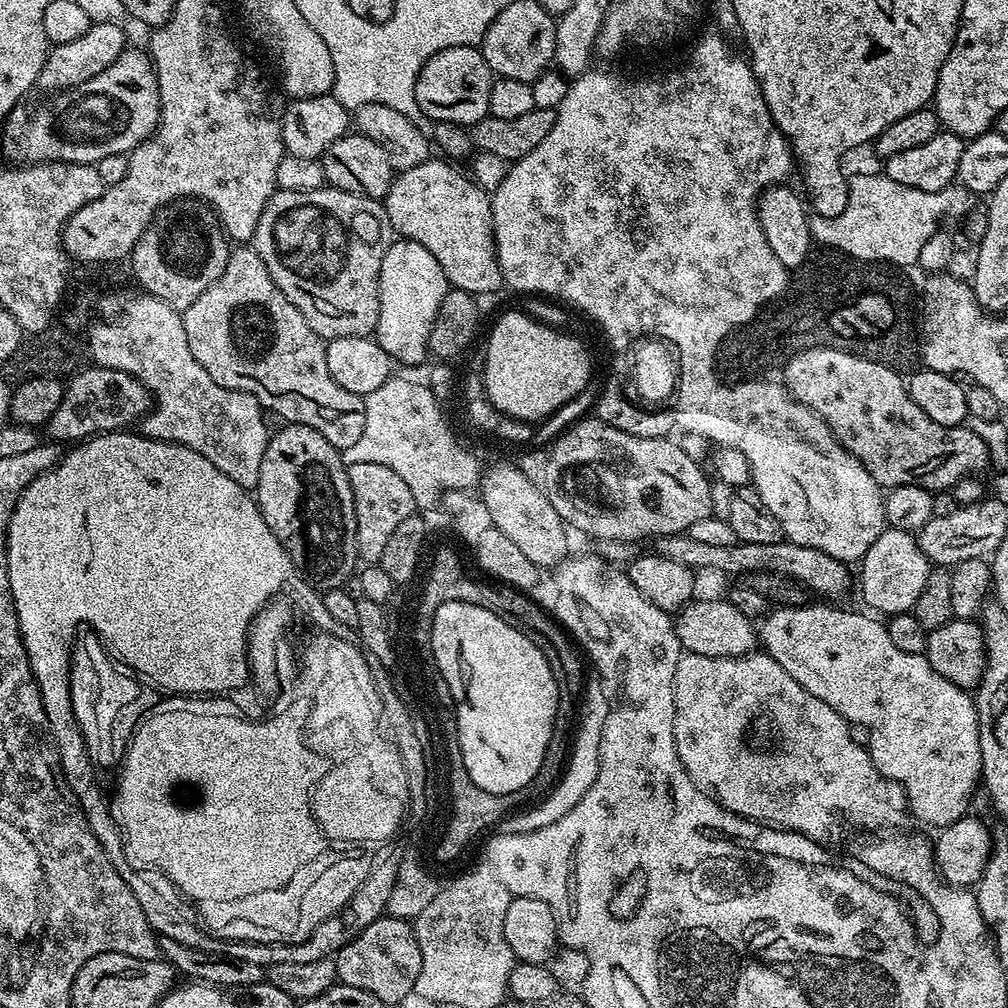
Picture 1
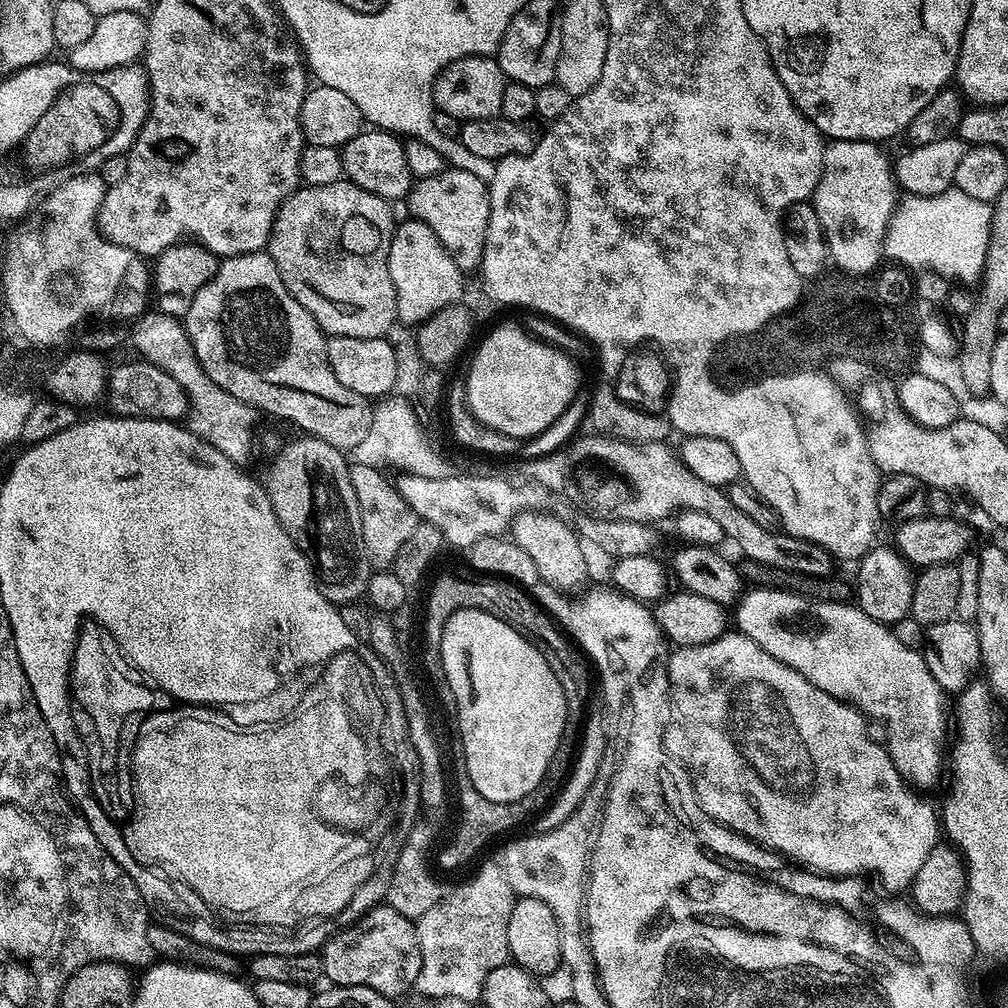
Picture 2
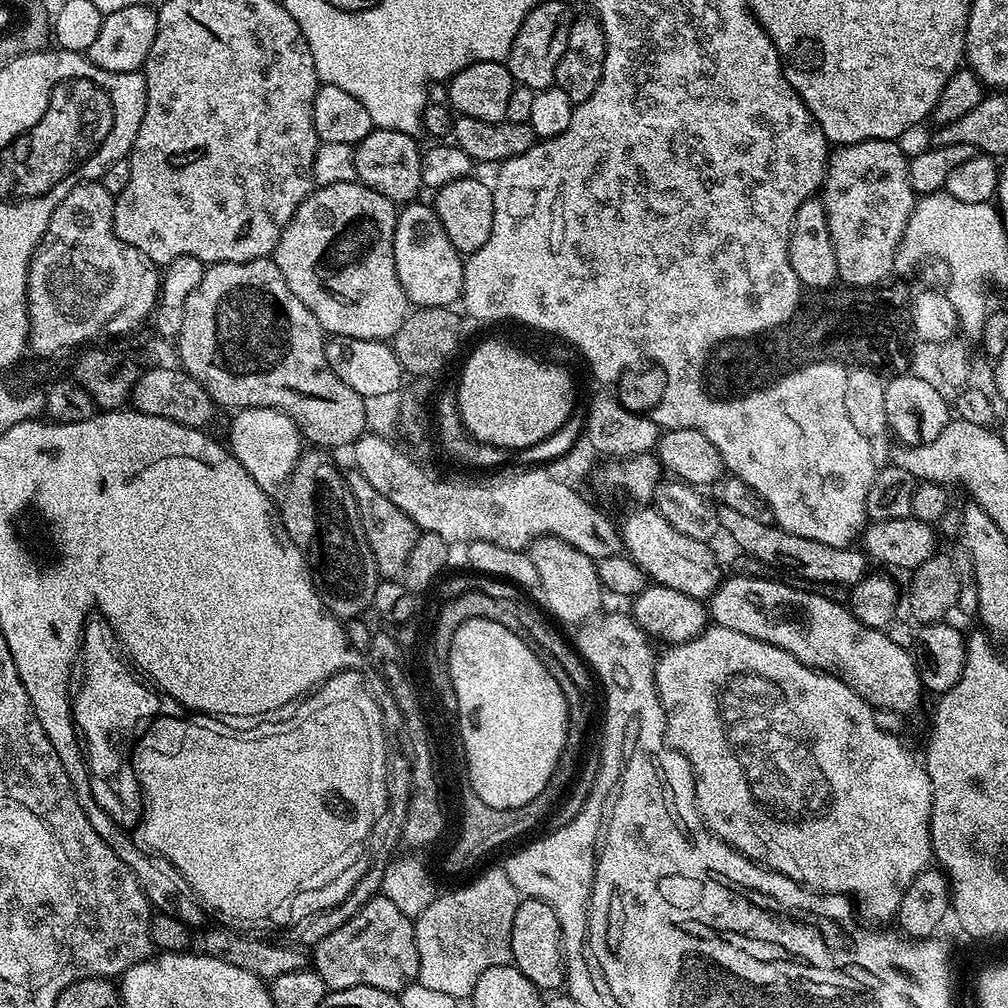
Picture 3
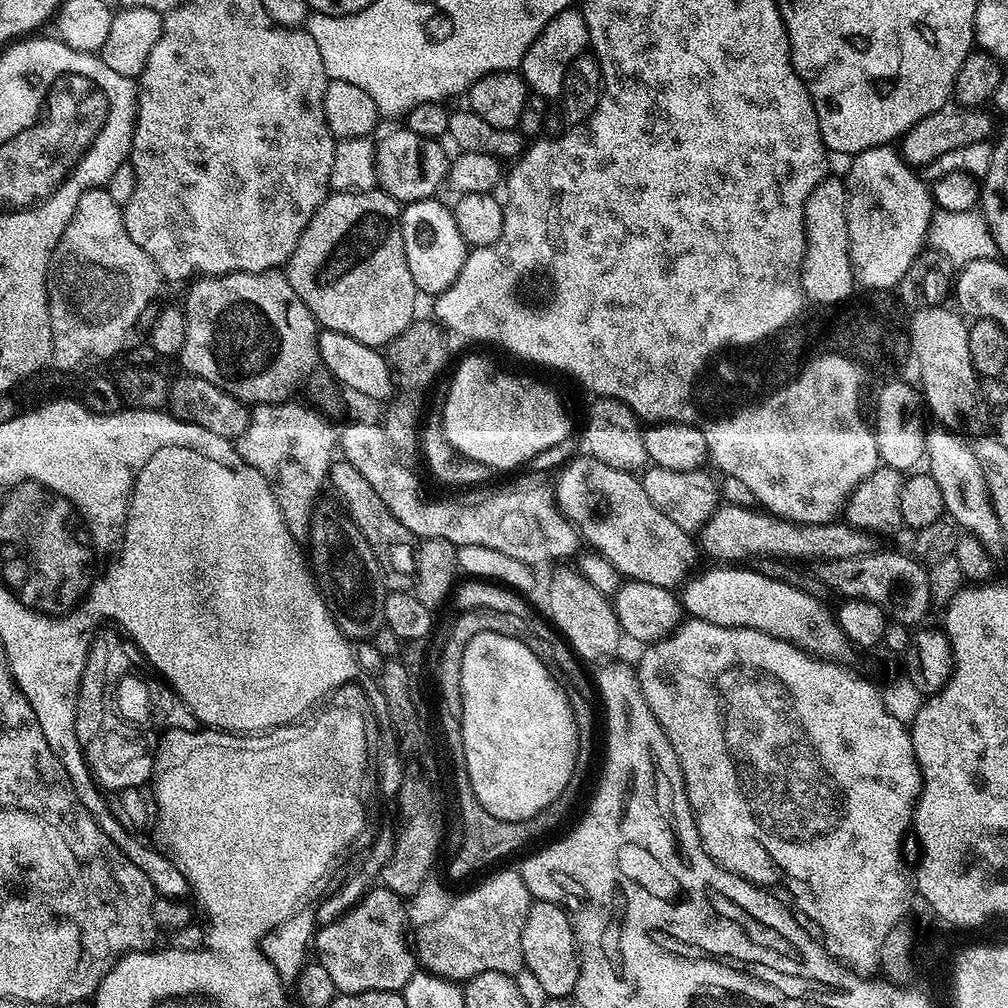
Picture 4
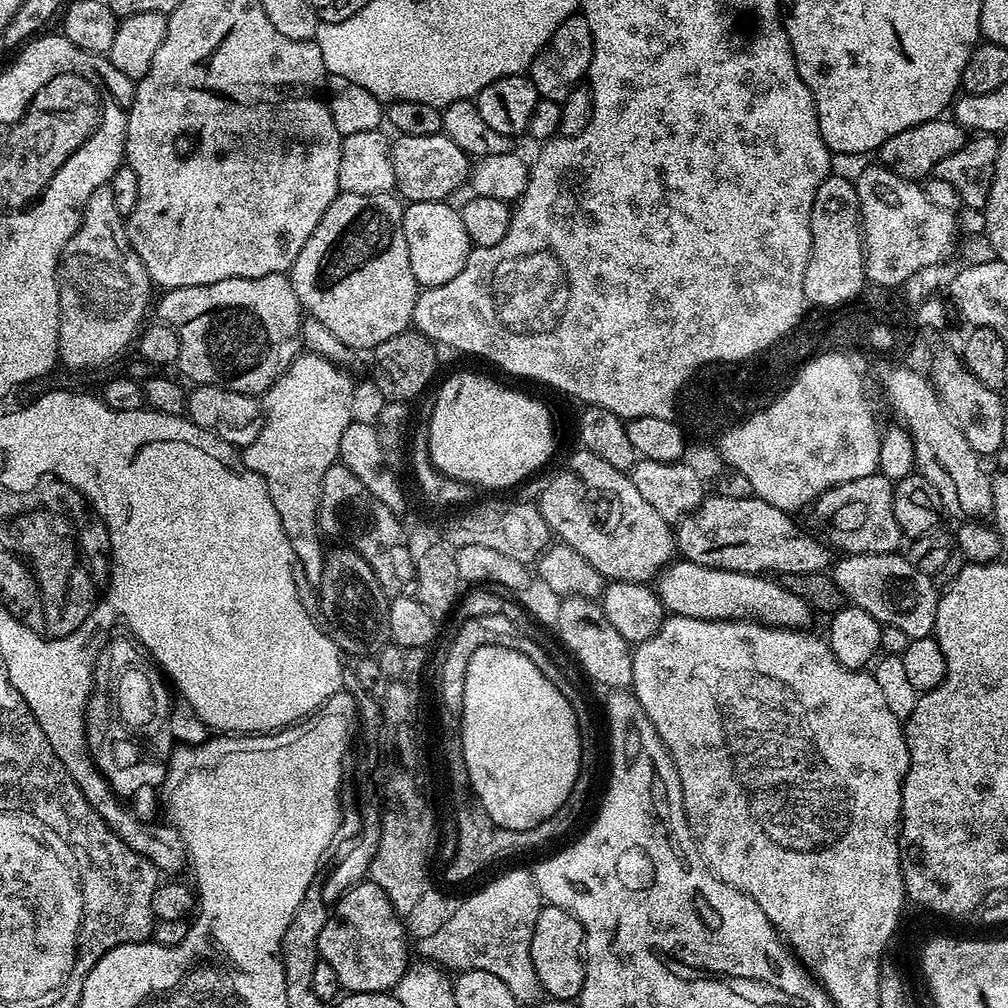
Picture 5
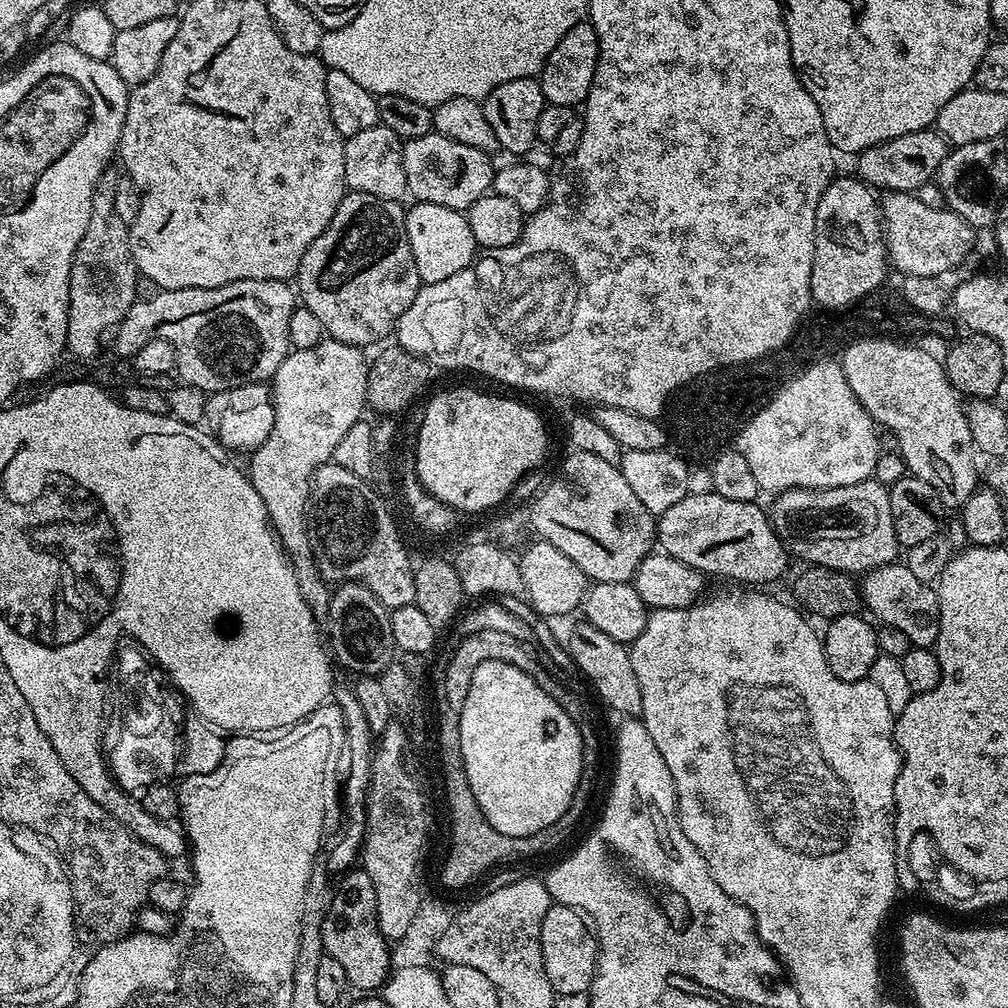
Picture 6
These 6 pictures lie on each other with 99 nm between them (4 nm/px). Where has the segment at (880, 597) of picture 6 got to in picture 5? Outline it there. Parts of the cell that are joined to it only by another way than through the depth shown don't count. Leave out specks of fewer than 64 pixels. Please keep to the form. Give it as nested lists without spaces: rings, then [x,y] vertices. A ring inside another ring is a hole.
[[[858,553],[856,555],[841,555],[830,569],[832,581],[844,595],[845,601],[851,602],[855,607],[866,610],[881,625],[898,626],[909,640],[917,640],[923,636],[932,636],[934,618],[936,617],[936,601],[938,588],[932,585],[933,577],[922,573],[911,562],[900,554],[893,553]]]

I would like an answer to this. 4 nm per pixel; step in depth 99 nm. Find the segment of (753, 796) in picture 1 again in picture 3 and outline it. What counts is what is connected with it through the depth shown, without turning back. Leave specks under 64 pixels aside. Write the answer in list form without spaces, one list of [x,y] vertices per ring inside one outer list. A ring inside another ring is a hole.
[[[709,626],[698,638],[685,644],[673,644],[663,651],[656,661],[656,689],[664,711],[666,739],[671,747],[683,754],[692,768],[696,808],[700,811],[705,828],[736,852],[771,871],[795,874],[809,889],[821,894],[843,894],[851,898],[859,911],[860,908],[864,911],[865,918],[876,923],[873,925],[883,925],[880,924],[883,920],[891,921],[897,915],[907,888],[920,872],[929,867],[933,859],[928,825],[932,813],[932,787],[923,763],[908,753],[907,746],[900,741],[901,737],[897,733],[878,726],[872,705],[850,690],[846,682],[831,676],[829,672],[820,672],[798,662],[798,658],[786,654],[786,650],[770,642],[738,634],[738,630]]]

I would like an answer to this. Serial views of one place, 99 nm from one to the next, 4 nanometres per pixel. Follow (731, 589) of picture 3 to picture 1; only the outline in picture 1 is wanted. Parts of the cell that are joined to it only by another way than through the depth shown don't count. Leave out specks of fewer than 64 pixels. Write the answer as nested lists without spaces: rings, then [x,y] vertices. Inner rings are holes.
[[[828,602],[812,603],[805,603],[799,608],[773,607],[758,624],[758,640],[763,651],[767,652],[770,658],[774,658],[774,662],[778,662],[778,666],[782,666],[786,670],[786,674],[790,674],[790,678],[794,678],[794,682],[798,682],[798,686],[810,690],[810,694],[814,694],[814,698],[822,698],[822,702],[826,702],[826,706],[838,710],[838,714],[842,714],[842,718],[847,720],[849,725],[861,724],[868,731],[866,747],[872,756],[874,766],[887,780],[893,780],[902,786],[902,790],[908,796],[911,815],[915,819],[917,816],[918,819],[933,824],[936,830],[944,829],[948,824],[958,822],[969,811],[968,803],[971,802],[976,788],[978,792],[983,773],[980,723],[976,713],[975,699],[965,689],[954,686],[954,682],[946,682],[946,678],[942,678],[942,674],[938,674],[938,670],[934,670],[934,666],[930,666],[927,655],[906,654],[906,650],[898,650],[898,646],[894,646],[894,642],[890,642],[887,627],[875,615],[863,616],[860,612],[847,612],[844,608],[832,608],[836,606]]]

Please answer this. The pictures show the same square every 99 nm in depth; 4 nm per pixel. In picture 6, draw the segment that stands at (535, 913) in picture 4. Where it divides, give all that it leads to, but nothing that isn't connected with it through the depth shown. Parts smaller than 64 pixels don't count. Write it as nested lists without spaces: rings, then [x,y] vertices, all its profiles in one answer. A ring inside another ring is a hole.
[[[553,903],[552,908],[546,910],[546,918],[542,920],[540,946],[542,948],[542,966],[546,970],[546,978],[557,997],[580,996],[583,992],[585,995],[591,989],[592,980],[596,977],[596,937],[589,921],[581,913],[565,904]]]

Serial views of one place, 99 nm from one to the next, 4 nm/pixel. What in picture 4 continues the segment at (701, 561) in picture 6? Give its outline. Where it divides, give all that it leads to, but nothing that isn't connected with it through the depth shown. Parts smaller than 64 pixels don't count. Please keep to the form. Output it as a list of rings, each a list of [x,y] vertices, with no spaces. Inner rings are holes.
[[[725,503],[717,508],[716,513],[704,523],[698,533],[698,544],[708,556],[713,556],[716,562],[744,562],[749,558],[758,556],[774,556],[777,558],[792,558],[788,556],[805,556],[812,561],[837,560],[838,558],[858,558],[870,556],[877,551],[877,533],[865,528],[858,528],[849,522],[833,522],[831,524],[795,524],[789,520],[781,520],[780,517],[769,514],[764,510],[751,508],[739,508],[736,504]]]

